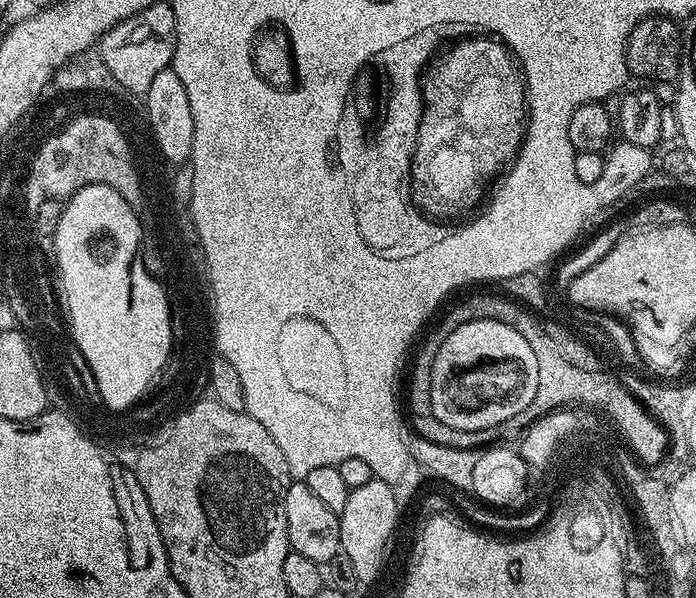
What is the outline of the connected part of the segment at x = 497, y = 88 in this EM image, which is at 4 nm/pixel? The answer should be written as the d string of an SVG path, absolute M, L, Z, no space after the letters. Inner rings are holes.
M484 34L473 36L476 36L473 40L460 40L453 48L445 52L443 49L422 76L420 125L410 165L412 202L425 216L437 216L440 222L456 220L471 208L481 207L480 199L489 195L494 181L516 159L528 123L524 78L512 53L495 38Z

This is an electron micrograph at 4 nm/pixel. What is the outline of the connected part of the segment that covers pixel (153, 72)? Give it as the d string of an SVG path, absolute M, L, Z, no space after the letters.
M153 2L150 7L115 24L98 41L98 55L104 60L106 69L136 97L143 97L150 82L172 63L176 49L176 27L171 3Z

